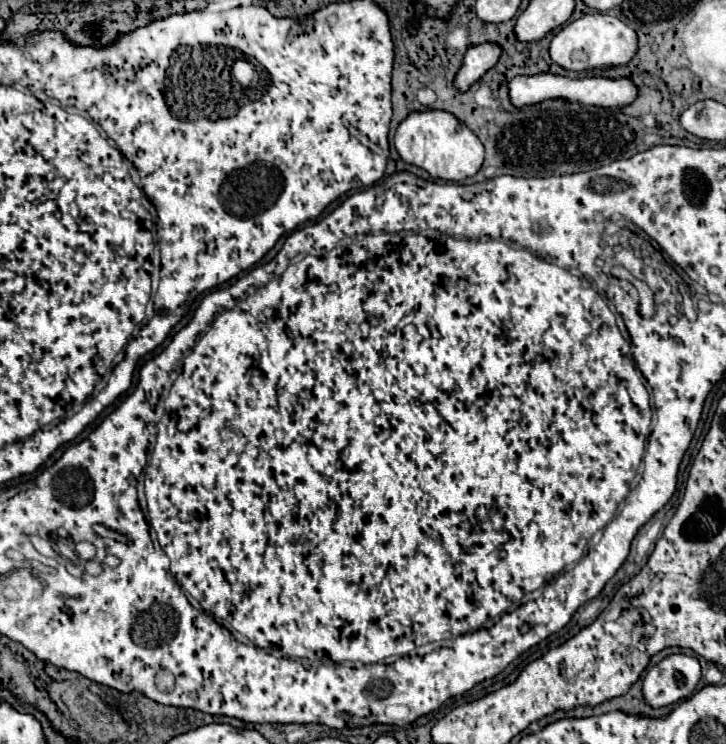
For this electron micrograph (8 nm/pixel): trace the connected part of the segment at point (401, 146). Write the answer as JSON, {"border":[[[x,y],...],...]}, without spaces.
{"border":[[[444,110],[410,112],[394,134],[394,146],[402,160],[426,170],[434,178],[448,182],[462,182],[474,176],[484,162],[484,146],[478,136],[454,114]]]}

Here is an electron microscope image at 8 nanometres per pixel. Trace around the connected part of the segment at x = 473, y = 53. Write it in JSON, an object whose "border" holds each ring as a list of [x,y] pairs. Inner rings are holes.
{"border":[[[478,44],[478,46],[470,46],[466,56],[464,56],[464,64],[456,76],[456,88],[458,90],[468,90],[478,78],[484,76],[486,70],[490,70],[500,56],[500,46],[498,44]]]}

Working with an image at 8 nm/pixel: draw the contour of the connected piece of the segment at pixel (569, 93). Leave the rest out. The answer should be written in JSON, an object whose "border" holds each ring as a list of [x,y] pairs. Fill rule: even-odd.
{"border":[[[536,74],[536,76],[516,76],[508,82],[510,88],[510,98],[514,106],[526,106],[526,104],[536,104],[542,100],[552,100],[552,98],[562,98],[574,104],[584,104],[584,106],[626,106],[636,98],[636,86],[632,84],[630,78],[566,78],[566,76],[554,76],[554,74]]]}

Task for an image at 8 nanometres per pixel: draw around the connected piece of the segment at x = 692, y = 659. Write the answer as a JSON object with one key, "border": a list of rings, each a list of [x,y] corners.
{"border":[[[672,654],[646,672],[642,694],[652,708],[670,706],[692,696],[700,682],[700,664],[696,656]]]}

